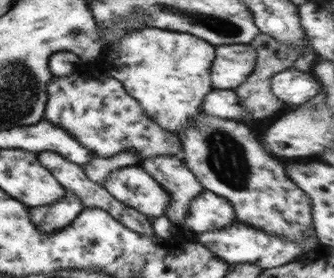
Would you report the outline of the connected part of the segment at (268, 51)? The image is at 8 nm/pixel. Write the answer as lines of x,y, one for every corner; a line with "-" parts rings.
260,32
250,44
256,49
258,59
254,64
254,70
251,72
251,75
239,87
236,87
234,92
237,94
238,102
246,109
248,119
257,121
257,119
267,119
267,117
275,115
279,109
283,109
283,101
277,99
271,91
270,79
275,74
293,67
293,60
299,57
299,49
294,47
294,45
281,43
270,35

